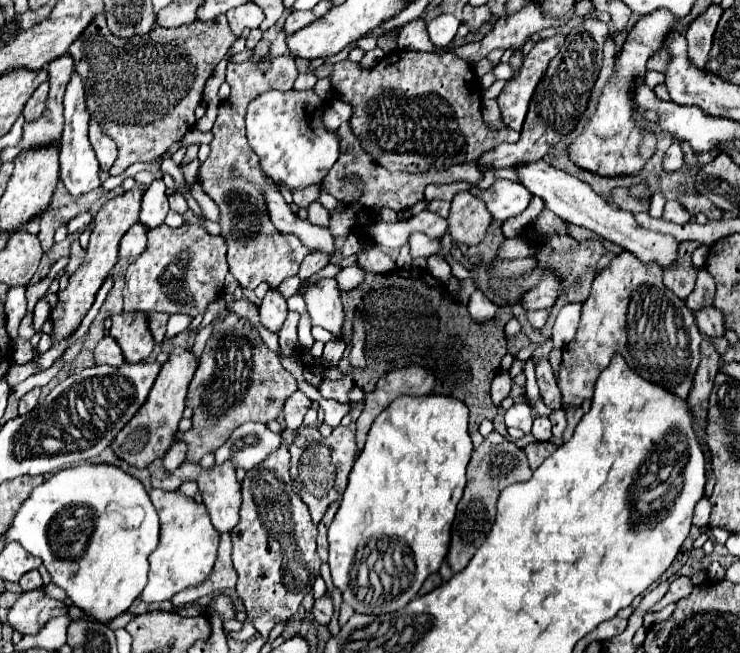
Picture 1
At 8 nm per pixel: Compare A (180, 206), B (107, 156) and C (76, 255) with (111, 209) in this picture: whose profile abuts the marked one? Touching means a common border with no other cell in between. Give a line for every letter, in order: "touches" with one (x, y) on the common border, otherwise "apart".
A: apart
B: apart
C: touches (81, 263)

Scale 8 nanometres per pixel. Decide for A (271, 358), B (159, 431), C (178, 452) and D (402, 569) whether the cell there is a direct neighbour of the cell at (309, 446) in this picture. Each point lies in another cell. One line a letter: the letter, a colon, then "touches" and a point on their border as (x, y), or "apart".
A: apart
B: apart
C: apart
D: touches (348, 474)

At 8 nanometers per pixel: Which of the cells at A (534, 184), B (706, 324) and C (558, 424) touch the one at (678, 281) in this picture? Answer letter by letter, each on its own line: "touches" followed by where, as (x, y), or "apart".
A: touches (676, 256)
B: apart
C: apart

